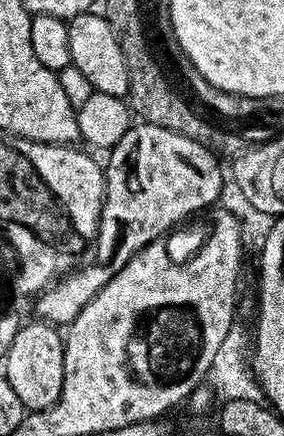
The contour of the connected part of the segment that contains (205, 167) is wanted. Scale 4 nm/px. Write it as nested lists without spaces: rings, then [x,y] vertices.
[[[145,121],[133,124],[107,158],[108,166],[106,162],[103,167],[105,191],[98,243],[102,257],[113,253],[116,268],[125,266],[143,246],[163,239],[184,222],[183,218],[218,201],[224,190],[224,178],[226,182],[225,171],[220,171],[221,159],[211,150],[178,132]]]

